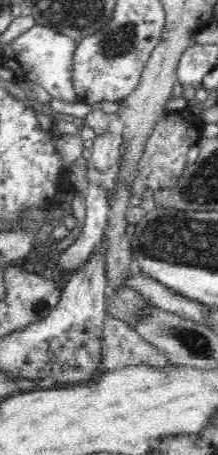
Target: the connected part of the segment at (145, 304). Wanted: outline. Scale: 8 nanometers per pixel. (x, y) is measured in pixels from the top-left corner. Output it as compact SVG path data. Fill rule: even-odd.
M127 286L119 289L113 298L107 298L107 300L108 314L125 321L131 328L148 317L153 308L153 303L145 299L141 292ZM141 315L143 318L140 318Z

